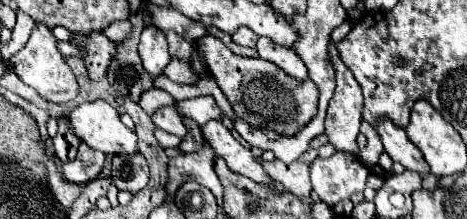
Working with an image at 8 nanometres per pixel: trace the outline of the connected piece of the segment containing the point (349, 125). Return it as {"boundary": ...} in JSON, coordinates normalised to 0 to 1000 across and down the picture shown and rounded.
{"boundary":[[[704,219],[704,247],[722,329],[722,402],[700,493],[696,612],[704,630],[704,658],[717,667],[717,685],[764,703],[769,676],[760,630],[769,612],[777,429],[756,338],[730,283],[726,237],[717,219]]]}

